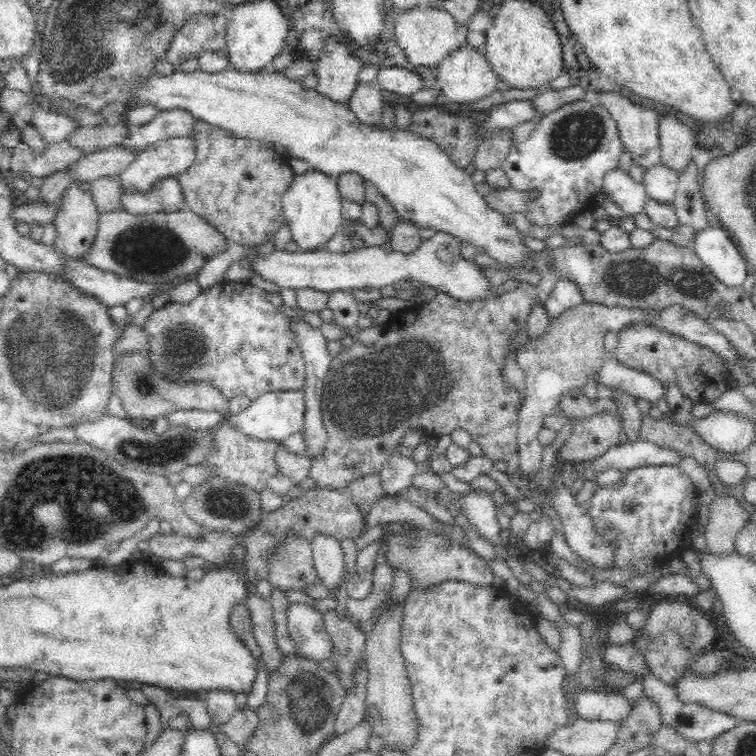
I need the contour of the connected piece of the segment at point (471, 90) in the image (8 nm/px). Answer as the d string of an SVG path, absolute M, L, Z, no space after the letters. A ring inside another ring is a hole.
M464 45L456 52L448 55L436 70L438 78L437 85L440 91L446 96L449 102L456 102L456 104L468 104L468 102L480 102L488 96L492 96L503 86L500 77L490 69L490 65L486 59L482 57L482 53L476 49Z

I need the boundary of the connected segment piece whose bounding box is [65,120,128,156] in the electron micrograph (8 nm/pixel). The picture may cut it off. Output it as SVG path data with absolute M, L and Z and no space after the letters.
M123 120L115 125L78 126L65 141L84 156L88 153L114 147L114 144L122 142L126 136L128 136L128 132L124 129Z

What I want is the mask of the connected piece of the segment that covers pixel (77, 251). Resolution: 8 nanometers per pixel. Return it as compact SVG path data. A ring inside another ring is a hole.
M72 180L60 199L54 218L58 228L58 236L53 244L55 249L78 259L96 237L98 215L91 189L82 190L80 182Z

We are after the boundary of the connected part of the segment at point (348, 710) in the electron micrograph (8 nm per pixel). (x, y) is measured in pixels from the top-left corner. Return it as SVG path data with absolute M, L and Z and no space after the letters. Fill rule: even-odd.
M360 671L357 674L357 687L347 689L346 700L333 722L334 736L348 732L365 719L366 676L367 671Z

